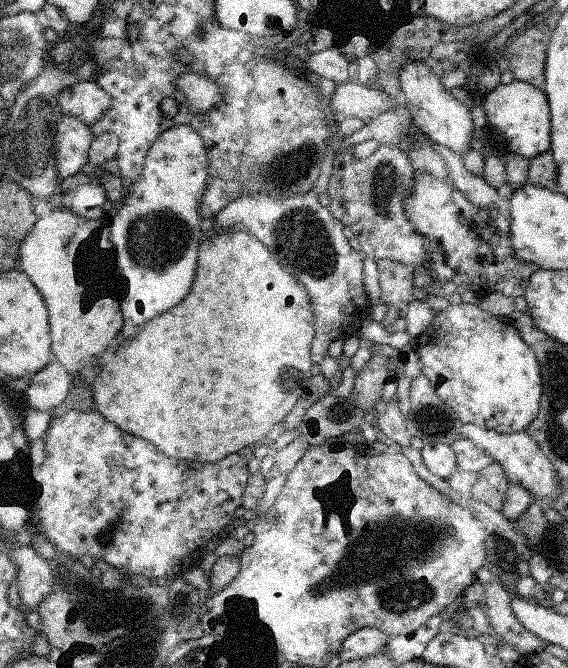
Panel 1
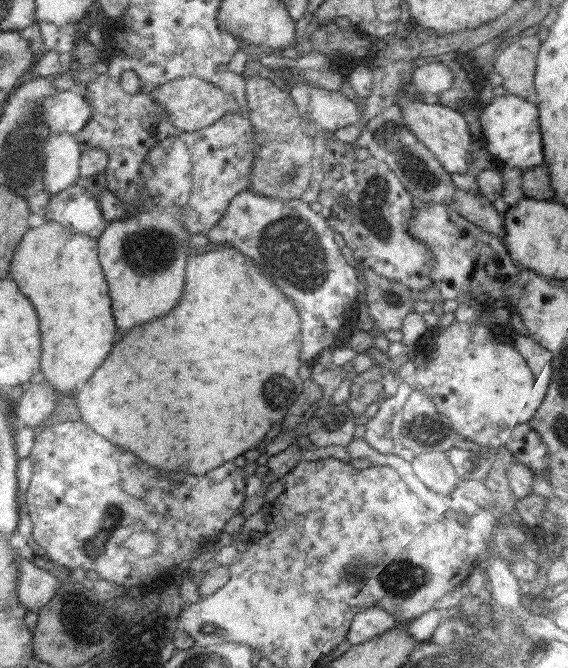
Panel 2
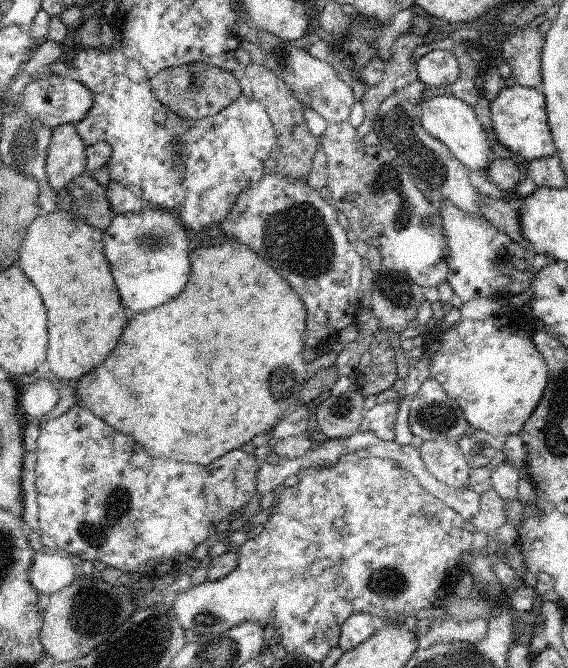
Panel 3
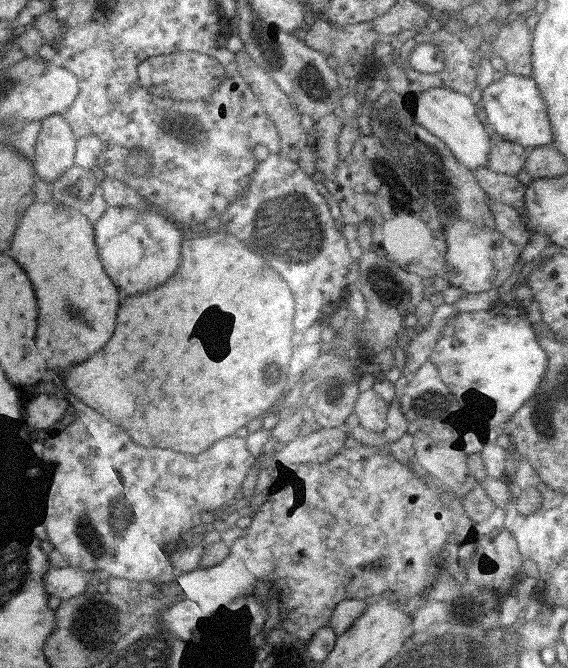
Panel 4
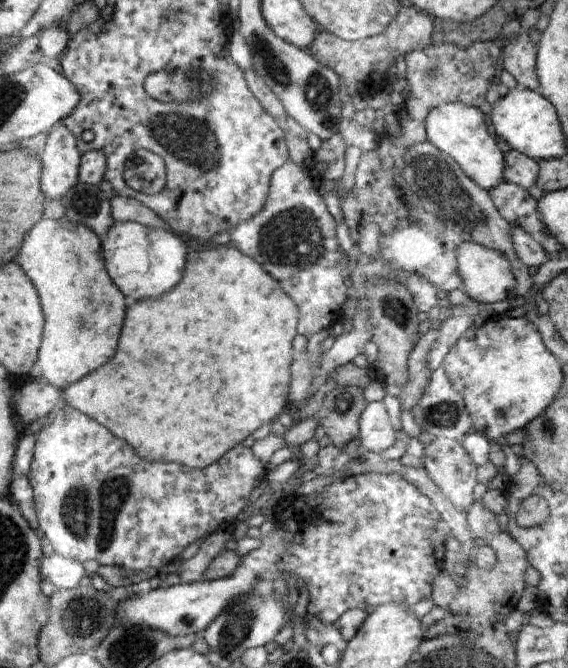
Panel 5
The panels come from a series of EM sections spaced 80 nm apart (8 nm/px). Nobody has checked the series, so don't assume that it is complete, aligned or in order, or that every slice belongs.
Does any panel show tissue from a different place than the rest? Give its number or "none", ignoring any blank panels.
none

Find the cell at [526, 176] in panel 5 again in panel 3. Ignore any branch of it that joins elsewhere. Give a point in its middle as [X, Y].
[505, 173]

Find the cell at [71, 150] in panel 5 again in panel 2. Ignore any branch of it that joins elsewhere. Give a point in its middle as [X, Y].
[62, 152]

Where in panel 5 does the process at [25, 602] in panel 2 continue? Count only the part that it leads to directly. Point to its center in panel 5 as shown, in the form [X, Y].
[63, 572]

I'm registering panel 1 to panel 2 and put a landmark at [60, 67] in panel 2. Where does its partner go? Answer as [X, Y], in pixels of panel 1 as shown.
[68, 56]

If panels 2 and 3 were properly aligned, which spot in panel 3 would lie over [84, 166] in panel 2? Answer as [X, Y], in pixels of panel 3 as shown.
[92, 155]

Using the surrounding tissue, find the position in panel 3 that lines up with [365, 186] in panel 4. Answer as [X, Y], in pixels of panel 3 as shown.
[373, 197]

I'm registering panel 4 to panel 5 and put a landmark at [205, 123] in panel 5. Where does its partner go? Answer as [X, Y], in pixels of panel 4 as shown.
[197, 112]

